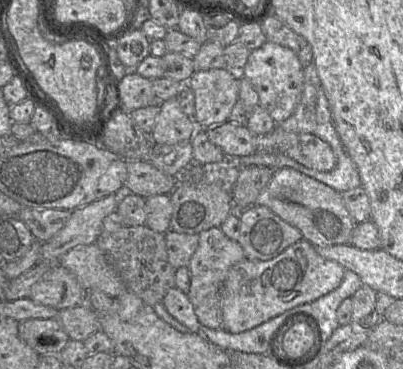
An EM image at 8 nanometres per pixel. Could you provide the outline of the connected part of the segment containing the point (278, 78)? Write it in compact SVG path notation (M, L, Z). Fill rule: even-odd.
M266 41L261 47L250 52L243 77L253 86L258 94L259 105L268 112L276 124L293 114L304 84L304 67L293 50Z

